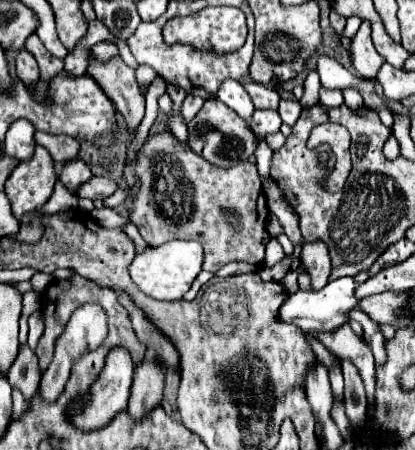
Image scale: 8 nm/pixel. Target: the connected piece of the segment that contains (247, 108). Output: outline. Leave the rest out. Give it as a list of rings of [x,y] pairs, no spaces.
[[[224,81],[224,85],[220,87],[220,93],[218,93],[218,99],[222,103],[226,103],[230,109],[234,109],[244,121],[248,121],[254,113],[254,105],[250,101],[250,95],[246,93],[242,83],[238,83],[238,81]]]

